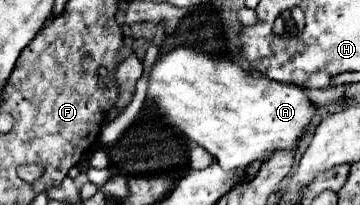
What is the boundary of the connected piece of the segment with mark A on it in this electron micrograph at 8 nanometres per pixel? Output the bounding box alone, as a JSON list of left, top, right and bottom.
[145,46,313,172]

